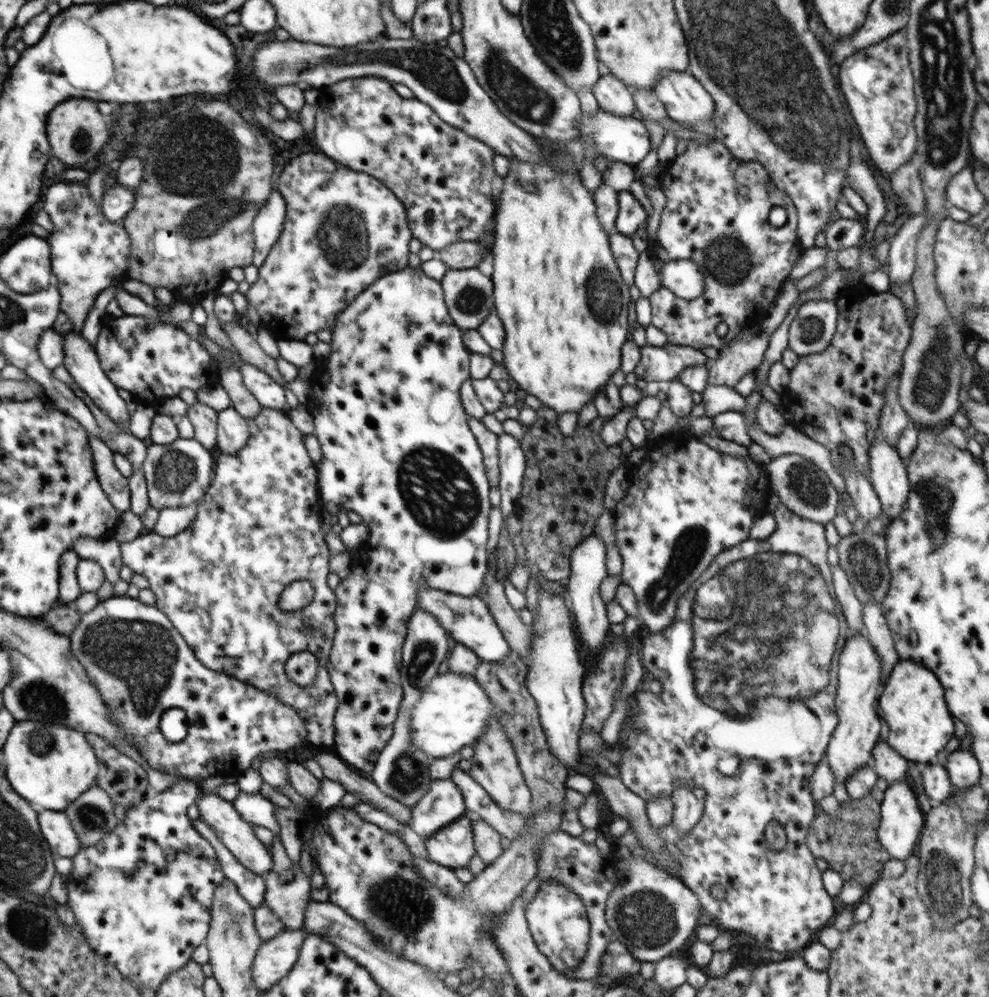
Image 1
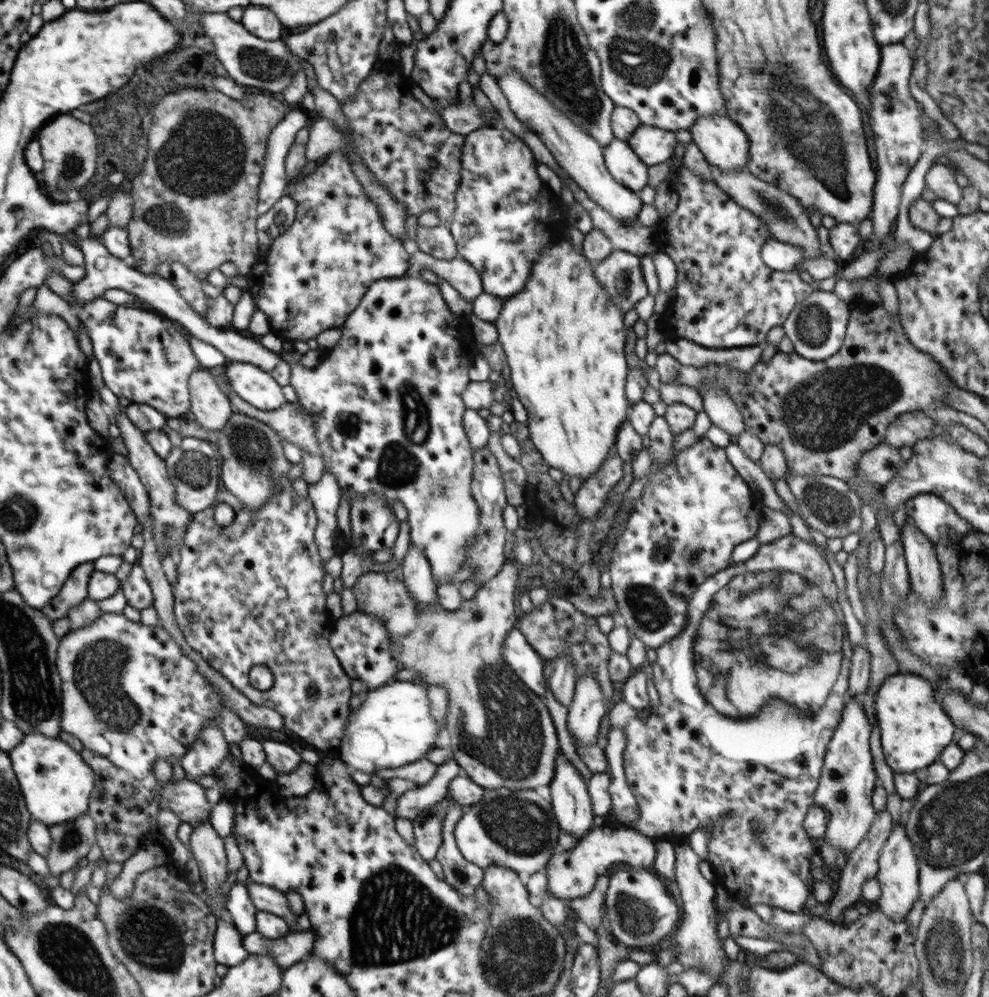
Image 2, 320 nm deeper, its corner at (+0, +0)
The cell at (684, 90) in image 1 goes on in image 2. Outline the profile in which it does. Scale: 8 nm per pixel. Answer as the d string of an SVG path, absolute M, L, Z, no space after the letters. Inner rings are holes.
M726 113L697 118L688 132L710 165L722 172L748 170L748 137Z

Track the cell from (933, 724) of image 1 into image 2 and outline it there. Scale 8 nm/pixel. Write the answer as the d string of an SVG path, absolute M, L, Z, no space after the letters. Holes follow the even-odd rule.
M899 672L886 678L875 694L877 724L885 760L893 772L915 773L929 767L955 740L954 723L937 696L937 686L917 674Z

